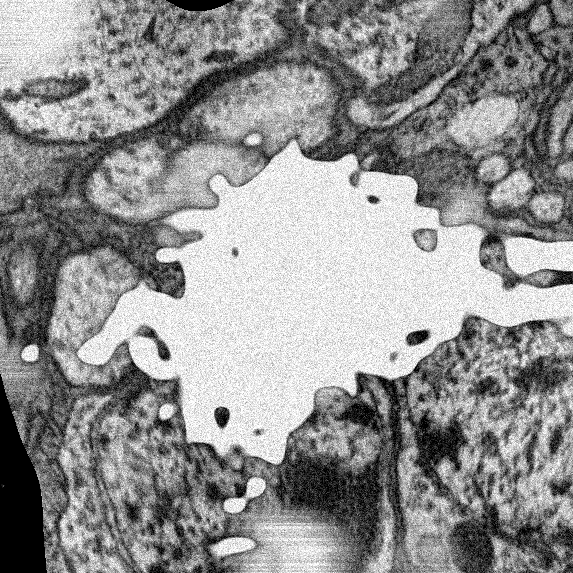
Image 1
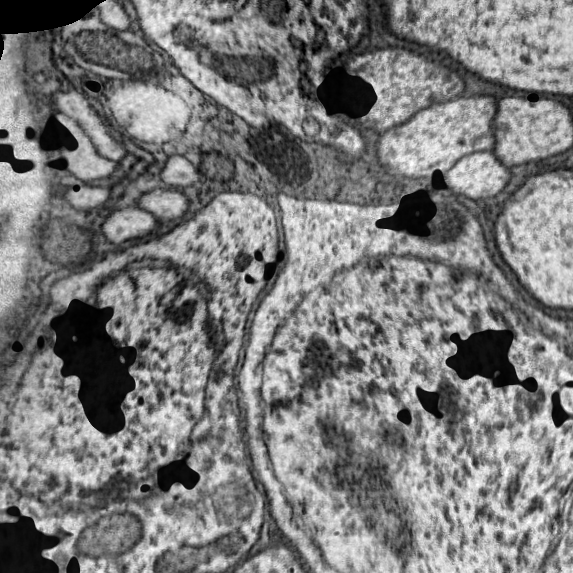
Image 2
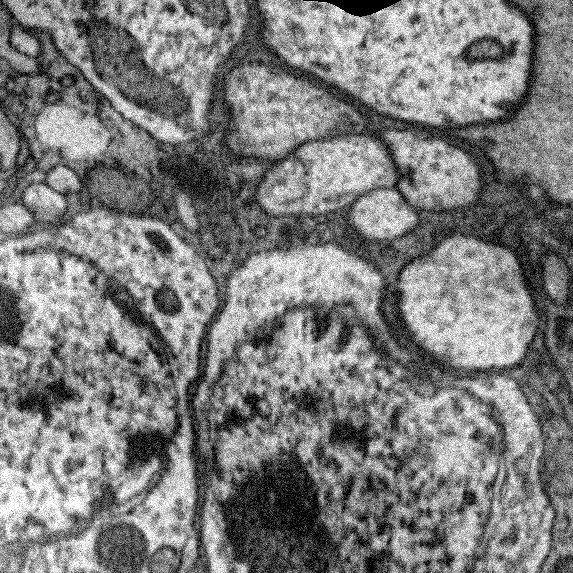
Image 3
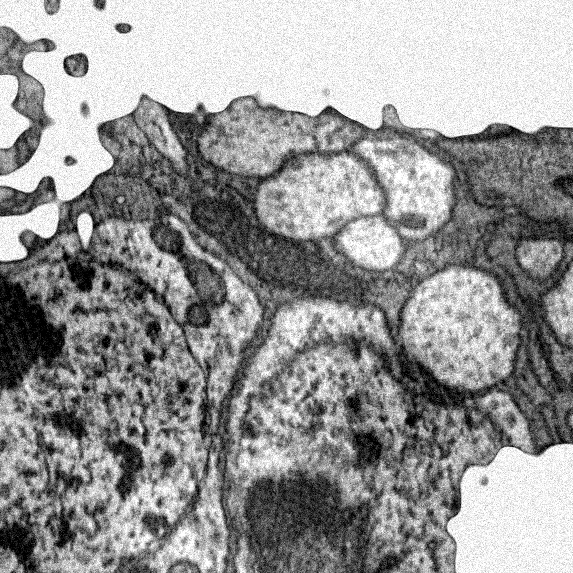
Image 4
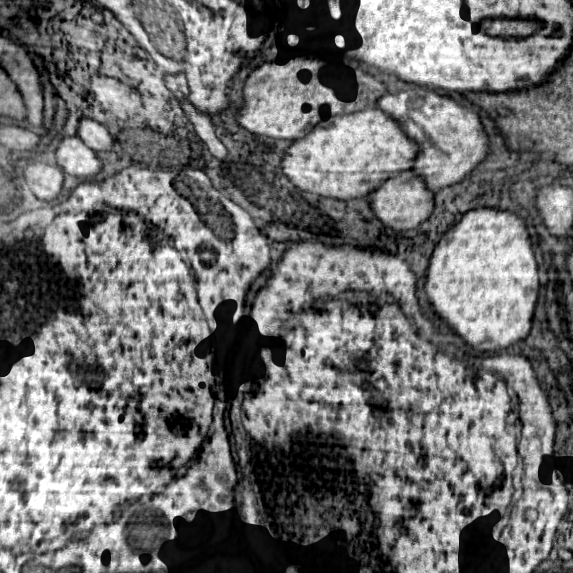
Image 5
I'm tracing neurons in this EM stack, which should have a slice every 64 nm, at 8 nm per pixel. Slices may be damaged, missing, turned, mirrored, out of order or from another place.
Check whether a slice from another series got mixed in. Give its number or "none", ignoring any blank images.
none

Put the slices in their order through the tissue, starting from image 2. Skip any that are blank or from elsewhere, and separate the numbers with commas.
2, 3, 1, 5, 4

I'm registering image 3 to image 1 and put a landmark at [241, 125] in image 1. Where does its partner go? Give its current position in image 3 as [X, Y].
[296, 125]

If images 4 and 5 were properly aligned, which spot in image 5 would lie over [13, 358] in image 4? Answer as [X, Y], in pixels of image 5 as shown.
[34, 307]

